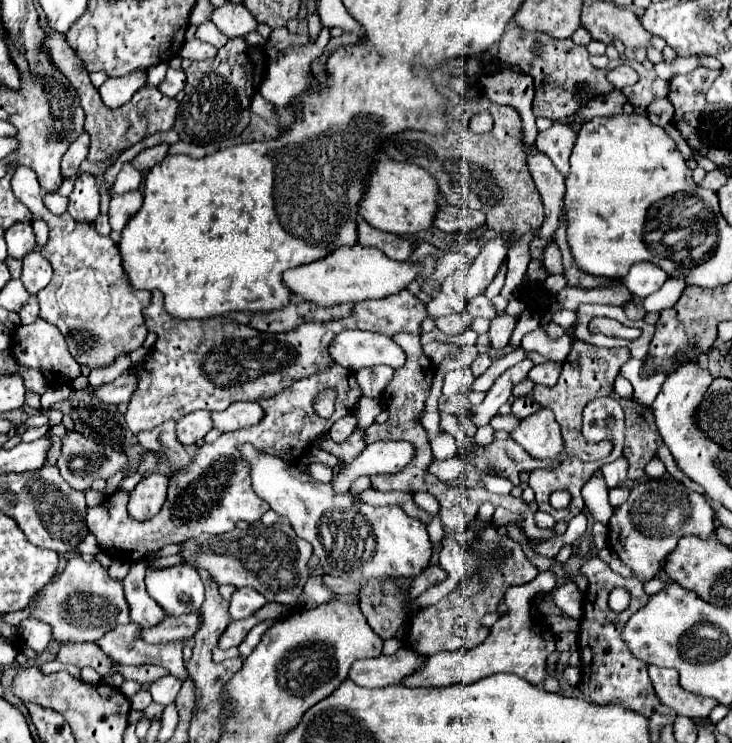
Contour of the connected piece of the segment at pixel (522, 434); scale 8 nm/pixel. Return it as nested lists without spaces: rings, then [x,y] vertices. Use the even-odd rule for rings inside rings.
[[[541,408],[535,414],[523,418],[511,432],[511,438],[533,458],[553,458],[565,450],[559,424],[553,412],[547,408]]]

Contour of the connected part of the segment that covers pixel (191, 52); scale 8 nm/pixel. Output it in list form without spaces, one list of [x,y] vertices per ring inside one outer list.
[[[189,40],[183,44],[179,56],[181,58],[189,58],[189,60],[205,60],[205,58],[215,58],[217,54],[217,48],[213,48],[211,44],[207,42],[201,42],[201,40]]]

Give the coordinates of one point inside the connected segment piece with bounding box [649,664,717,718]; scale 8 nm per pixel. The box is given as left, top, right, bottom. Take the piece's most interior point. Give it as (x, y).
(665, 681)

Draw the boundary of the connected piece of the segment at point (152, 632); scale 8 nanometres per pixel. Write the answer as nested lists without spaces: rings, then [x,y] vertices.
[[[167,616],[157,628],[143,628],[141,638],[147,644],[161,644],[161,642],[173,642],[173,640],[191,640],[199,628],[199,616]]]

